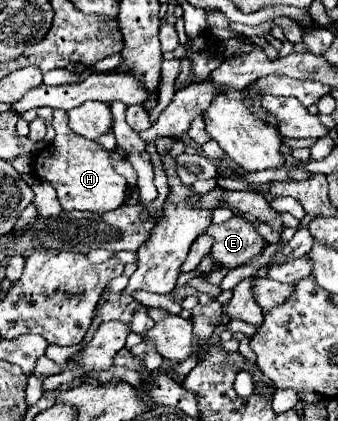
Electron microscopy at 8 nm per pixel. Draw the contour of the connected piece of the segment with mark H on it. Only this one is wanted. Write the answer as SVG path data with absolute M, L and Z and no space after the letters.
M63 110L53 112L53 126L57 136L53 144L49 144L49 148L35 158L35 174L55 188L57 198L67 212L89 210L105 214L109 210L119 208L121 204L125 204L127 198L127 180L115 172L111 152L105 150L95 140L87 140L85 136L75 134L67 122L69 122L67 112Z

